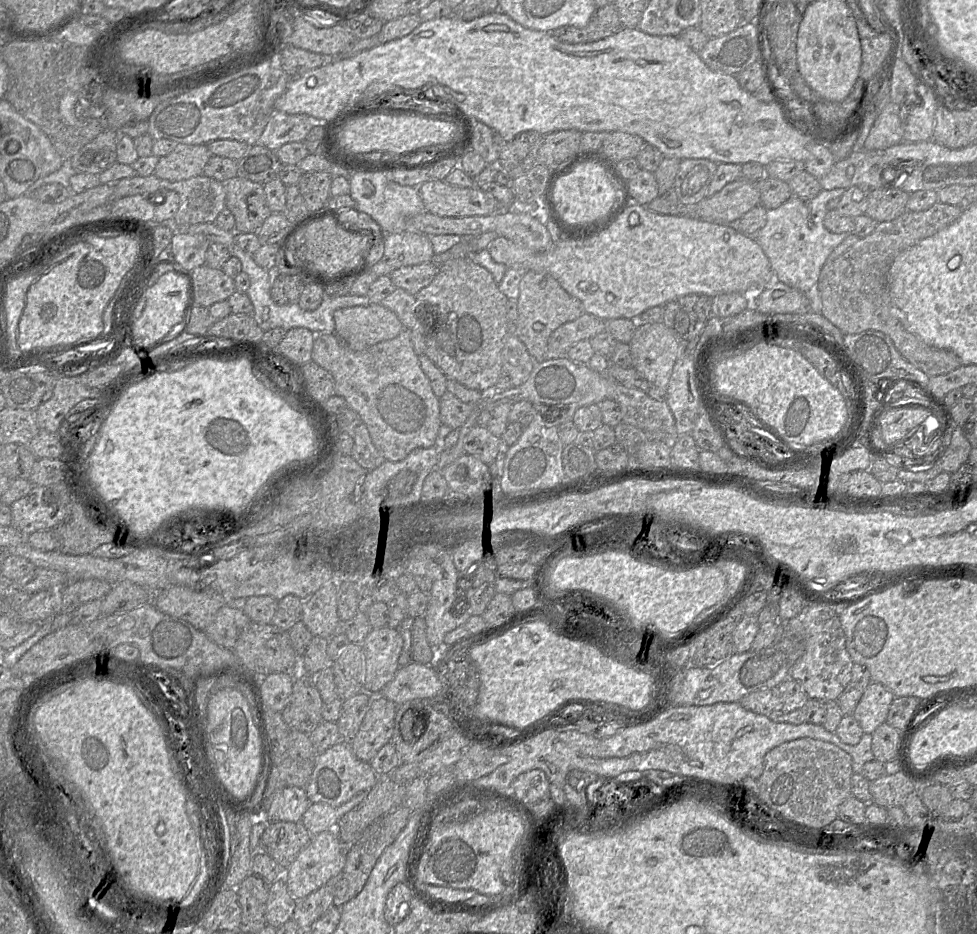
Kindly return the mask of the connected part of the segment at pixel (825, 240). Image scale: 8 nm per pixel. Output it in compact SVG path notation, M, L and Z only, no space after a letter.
M844 189L822 190L815 198L804 200L796 195L792 195L784 204L775 209L767 209L767 223L754 236L755 240L767 255L774 274L774 280L778 280L789 287L795 288L805 295L809 289L819 292L819 276L821 270L832 251L842 243L850 234L836 234L830 232L824 224L824 219L829 211L827 204L829 201L841 197Z

